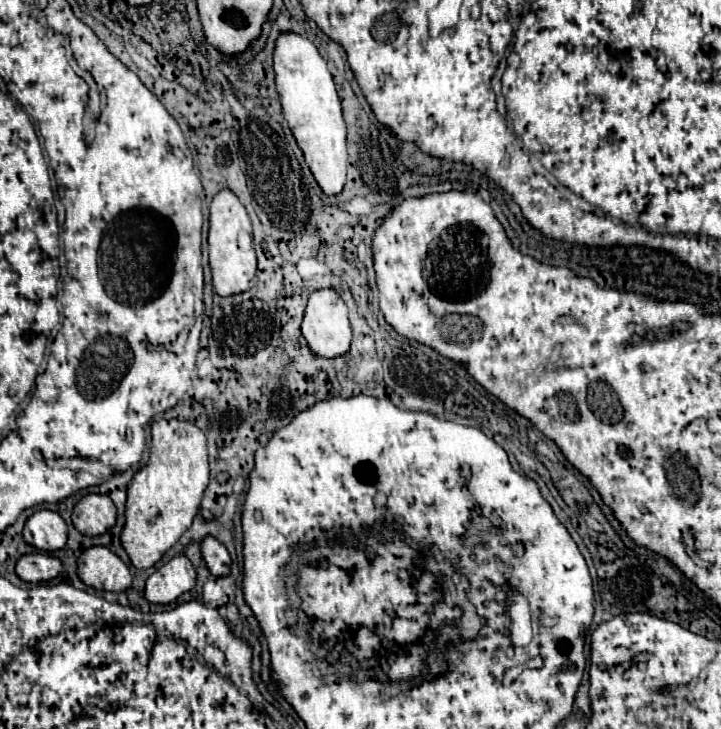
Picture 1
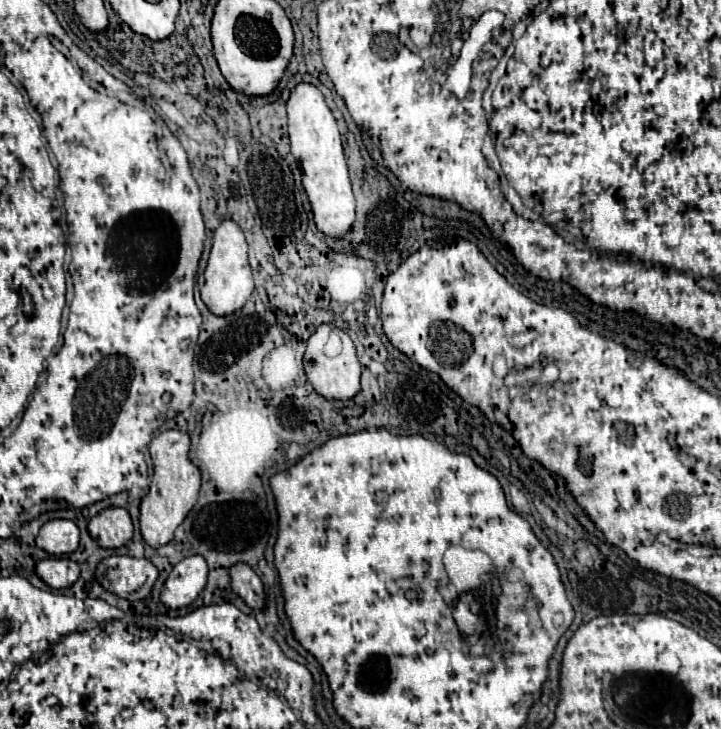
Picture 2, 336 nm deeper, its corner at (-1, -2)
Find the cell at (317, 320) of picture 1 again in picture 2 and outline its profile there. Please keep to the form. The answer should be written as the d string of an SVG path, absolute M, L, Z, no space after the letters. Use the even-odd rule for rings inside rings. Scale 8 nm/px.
M320 325L316 333L308 339L308 349L304 355L304 371L312 387L326 399L348 401L360 391L360 361L352 339L334 325Z

